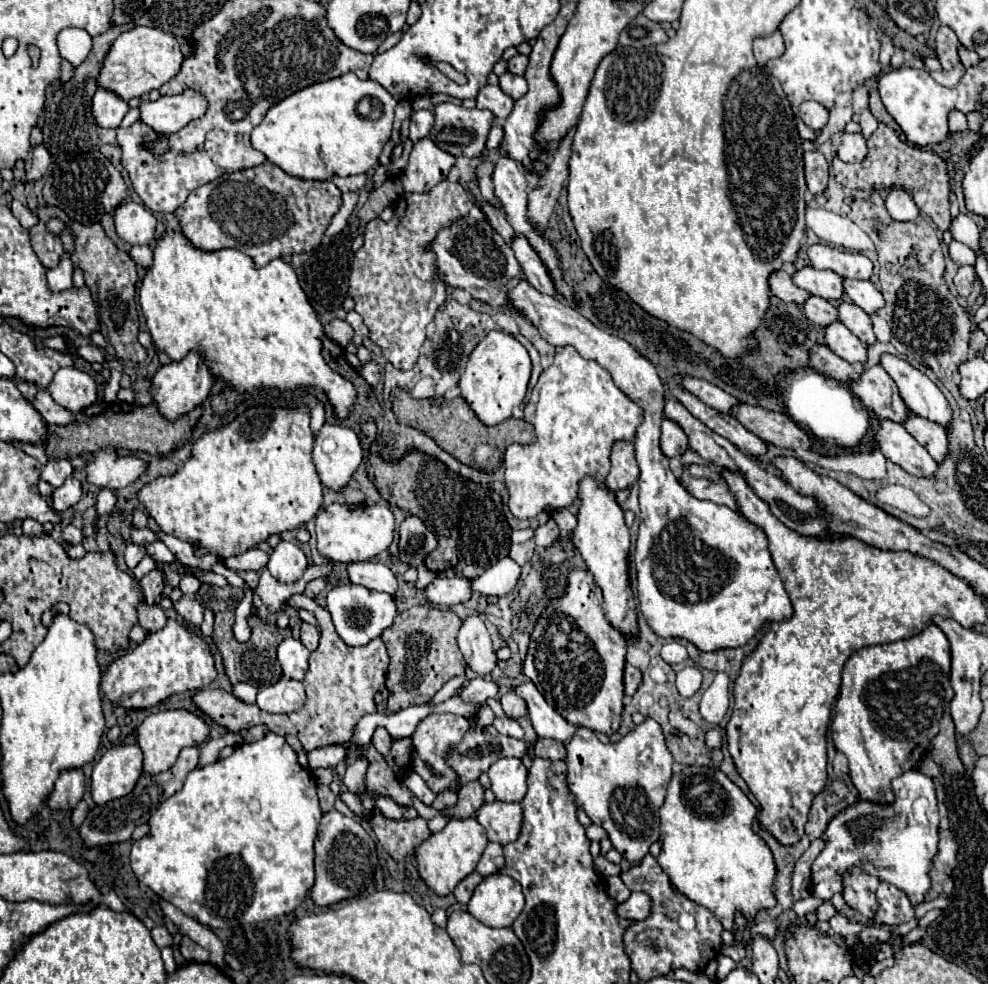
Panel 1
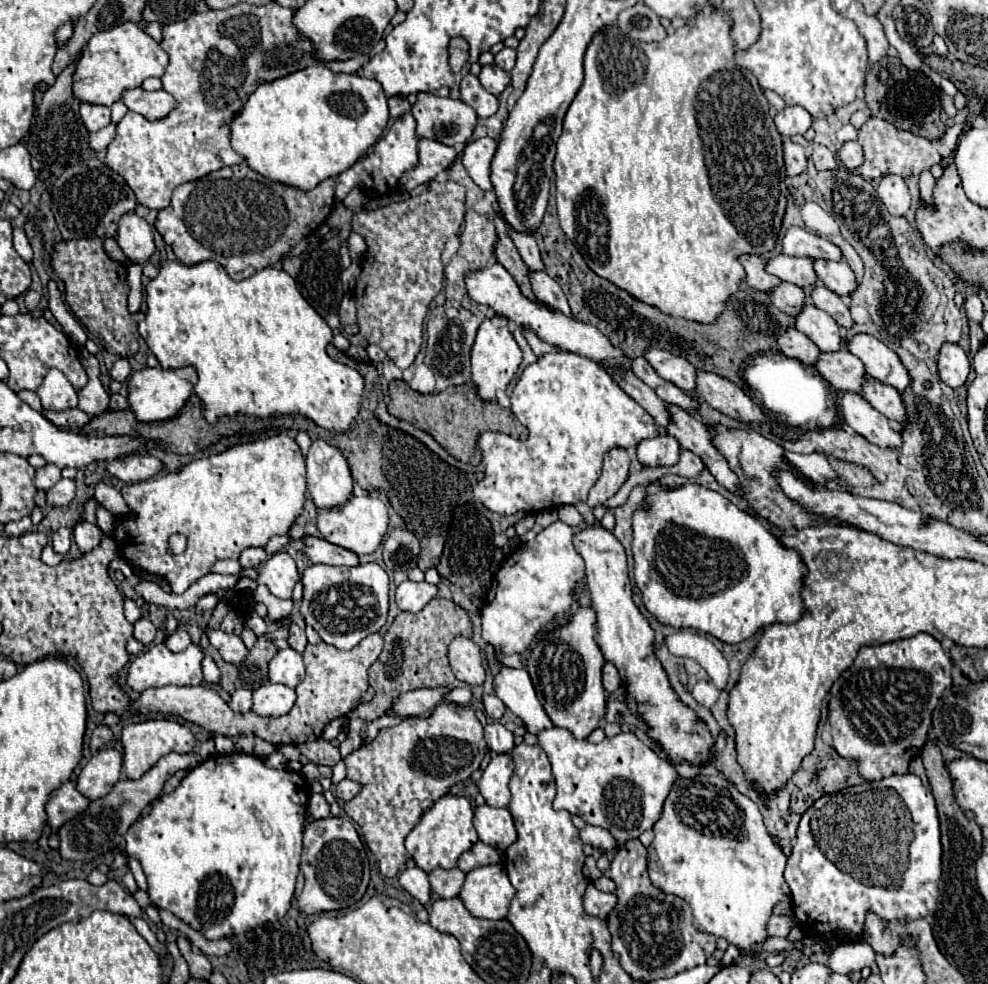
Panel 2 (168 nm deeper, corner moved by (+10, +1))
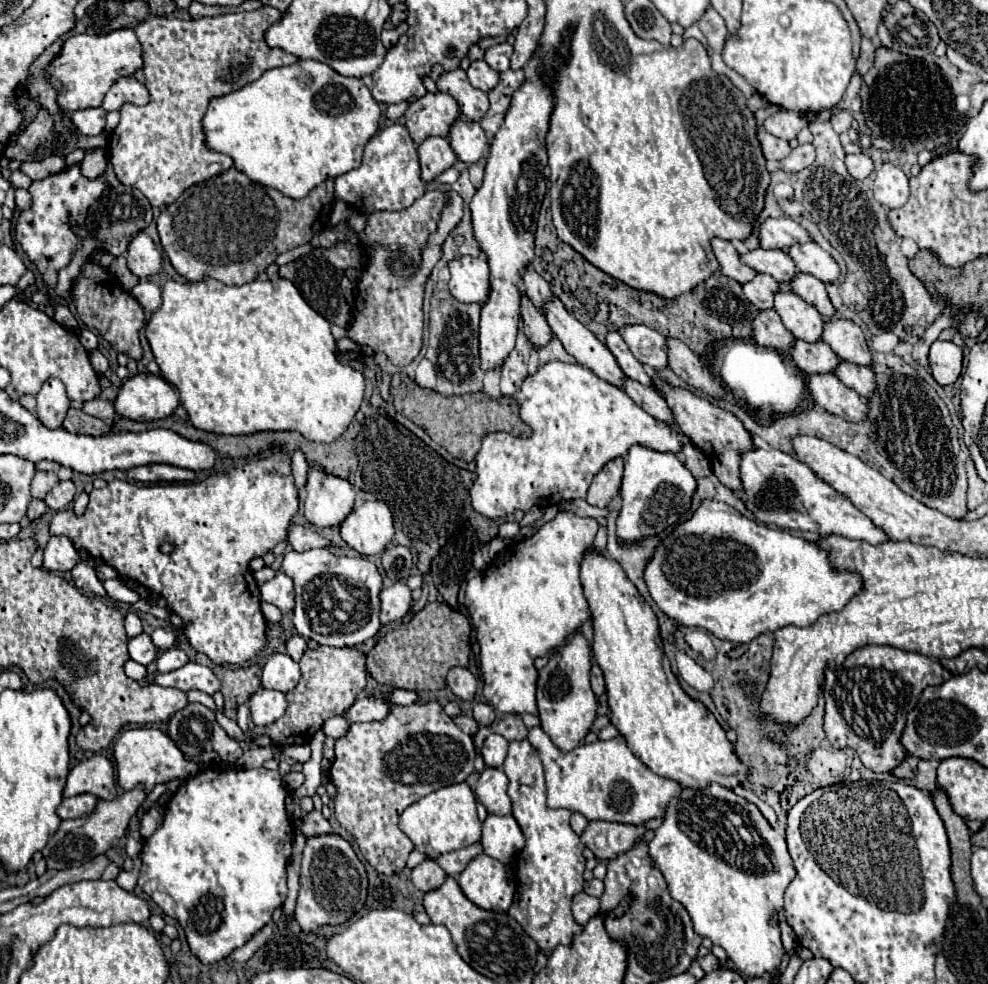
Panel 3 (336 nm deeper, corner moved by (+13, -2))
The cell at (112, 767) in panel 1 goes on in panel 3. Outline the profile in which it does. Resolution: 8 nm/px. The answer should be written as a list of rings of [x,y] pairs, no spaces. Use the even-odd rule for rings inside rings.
[[[95,754],[81,760],[69,770],[63,796],[69,798],[77,794],[95,794],[101,800],[113,800],[117,796],[113,782],[113,764],[105,756]]]

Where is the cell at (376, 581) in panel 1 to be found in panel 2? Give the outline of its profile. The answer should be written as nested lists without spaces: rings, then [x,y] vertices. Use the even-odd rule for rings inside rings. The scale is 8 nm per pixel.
[[[304,537],[306,539],[306,553],[314,563],[322,565],[344,565],[344,567],[358,567],[358,555],[350,553],[348,549],[342,549],[338,545],[330,545],[328,541],[322,541],[320,537]]]

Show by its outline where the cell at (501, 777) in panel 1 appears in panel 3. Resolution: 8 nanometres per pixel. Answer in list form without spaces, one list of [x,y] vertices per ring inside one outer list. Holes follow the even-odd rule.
[[[485,768],[477,780],[475,794],[489,814],[511,814],[511,798],[507,796],[507,776],[501,768]]]

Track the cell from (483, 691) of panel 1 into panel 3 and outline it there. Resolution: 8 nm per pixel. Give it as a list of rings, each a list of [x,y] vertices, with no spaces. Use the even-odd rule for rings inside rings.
[[[357,698],[351,708],[341,714],[347,722],[367,722],[367,720],[383,720],[387,716],[387,704],[375,704],[371,698]]]

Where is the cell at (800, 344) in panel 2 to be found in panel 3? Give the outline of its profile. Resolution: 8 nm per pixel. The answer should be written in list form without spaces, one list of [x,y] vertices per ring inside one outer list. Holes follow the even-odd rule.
[[[759,310],[759,314],[753,318],[753,340],[757,344],[763,344],[767,348],[775,348],[779,352],[787,352],[791,348],[791,332],[783,328],[783,322],[779,320],[779,314],[775,310]]]

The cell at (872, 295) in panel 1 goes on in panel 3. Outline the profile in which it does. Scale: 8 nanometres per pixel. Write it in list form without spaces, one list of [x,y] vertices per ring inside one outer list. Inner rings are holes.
[[[815,242],[805,244],[793,244],[787,254],[793,258],[799,272],[809,272],[817,276],[821,282],[829,284],[839,278],[839,266],[837,262]]]

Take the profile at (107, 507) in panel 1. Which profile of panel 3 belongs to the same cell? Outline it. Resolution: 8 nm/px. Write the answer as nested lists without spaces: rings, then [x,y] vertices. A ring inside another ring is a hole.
[[[77,564],[73,570],[71,570],[71,580],[73,580],[73,584],[77,586],[77,588],[83,588],[83,590],[91,590],[93,594],[97,594],[97,596],[105,596],[107,592],[105,592],[105,588],[103,588],[103,584],[97,580],[97,576],[95,576],[95,570],[91,568],[91,566],[87,566],[87,564]]]

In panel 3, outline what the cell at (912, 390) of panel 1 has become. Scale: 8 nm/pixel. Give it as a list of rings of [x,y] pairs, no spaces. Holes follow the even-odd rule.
[[[825,318],[821,340],[825,340],[841,360],[871,366],[871,356],[863,330],[855,322],[845,318]]]

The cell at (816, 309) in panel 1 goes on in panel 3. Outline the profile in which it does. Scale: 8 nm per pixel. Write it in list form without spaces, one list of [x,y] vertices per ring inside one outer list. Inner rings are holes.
[[[757,274],[753,280],[743,284],[745,298],[757,308],[773,308],[773,294],[777,290],[779,290],[779,284],[767,274]]]

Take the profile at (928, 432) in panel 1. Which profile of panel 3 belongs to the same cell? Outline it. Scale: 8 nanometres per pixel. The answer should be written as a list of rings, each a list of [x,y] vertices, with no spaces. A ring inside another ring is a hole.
[[[841,360],[839,366],[833,370],[833,374],[849,388],[853,388],[859,396],[867,398],[875,392],[875,374],[869,366],[857,366],[851,362]]]

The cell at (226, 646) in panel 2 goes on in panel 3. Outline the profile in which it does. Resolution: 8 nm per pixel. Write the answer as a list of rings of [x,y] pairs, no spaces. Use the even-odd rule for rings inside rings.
[[[287,454],[237,466],[231,472],[211,474],[203,482],[185,484],[135,484],[113,480],[89,494],[89,504],[81,516],[73,508],[59,510],[49,522],[51,536],[65,534],[77,550],[113,566],[123,580],[135,580],[167,600],[167,608],[183,620],[183,634],[189,644],[217,664],[241,666],[267,646],[267,622],[259,608],[259,588],[249,570],[253,558],[271,552],[287,538],[287,524],[299,508],[297,488],[291,476]],[[171,542],[173,554],[161,554],[159,544]]]

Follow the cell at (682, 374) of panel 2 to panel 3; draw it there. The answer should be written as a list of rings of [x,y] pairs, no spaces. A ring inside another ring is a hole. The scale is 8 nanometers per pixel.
[[[625,324],[617,332],[639,362],[649,364],[655,370],[667,366],[667,348],[663,348],[665,338],[659,332],[643,324]]]

